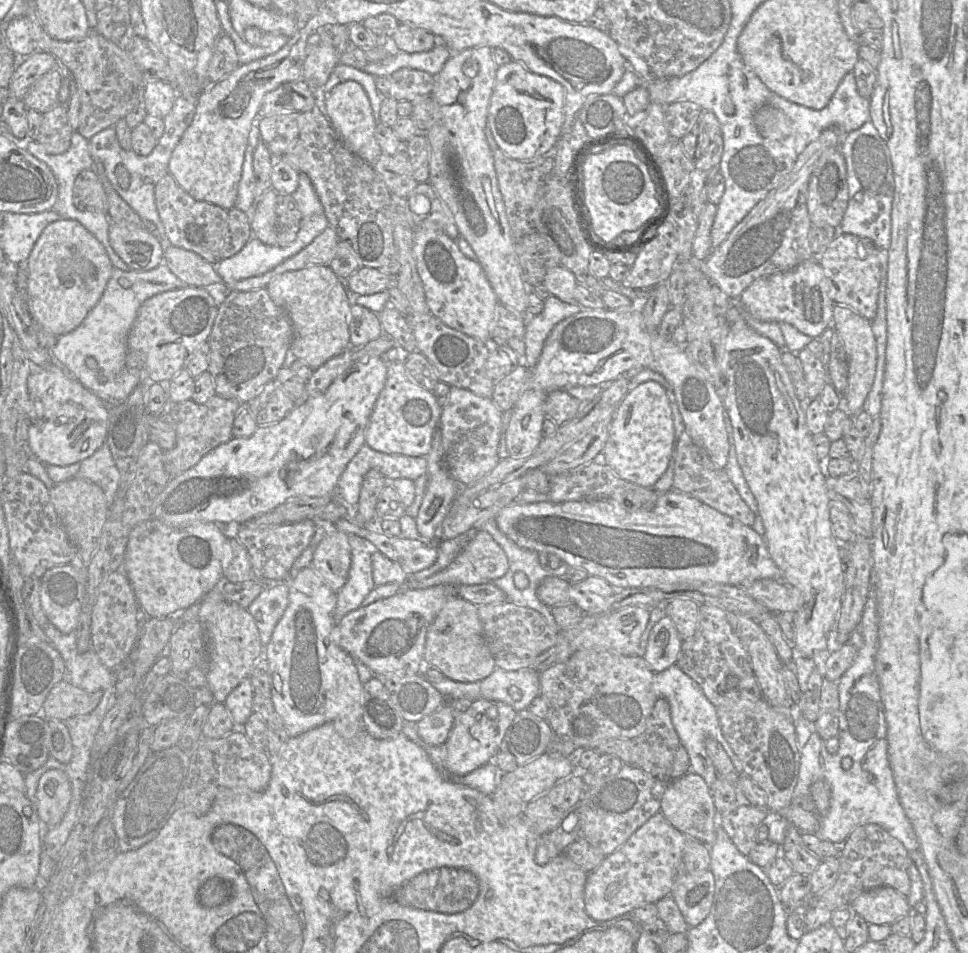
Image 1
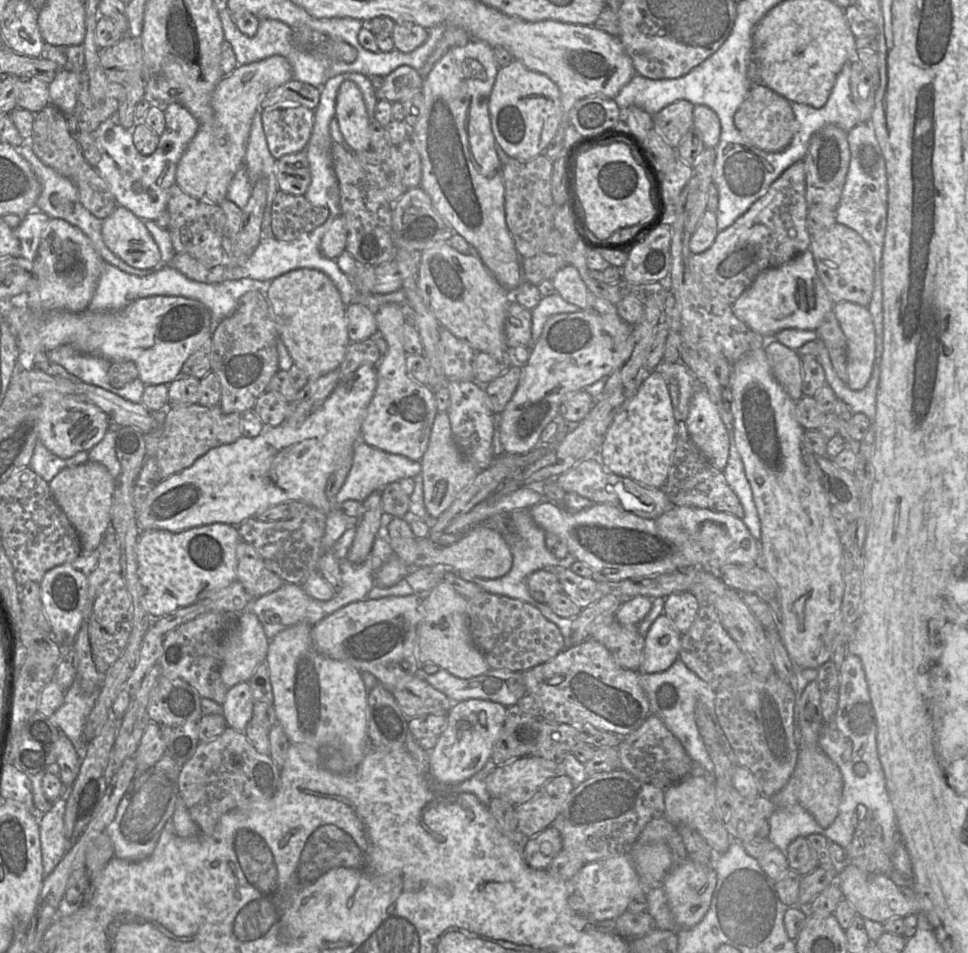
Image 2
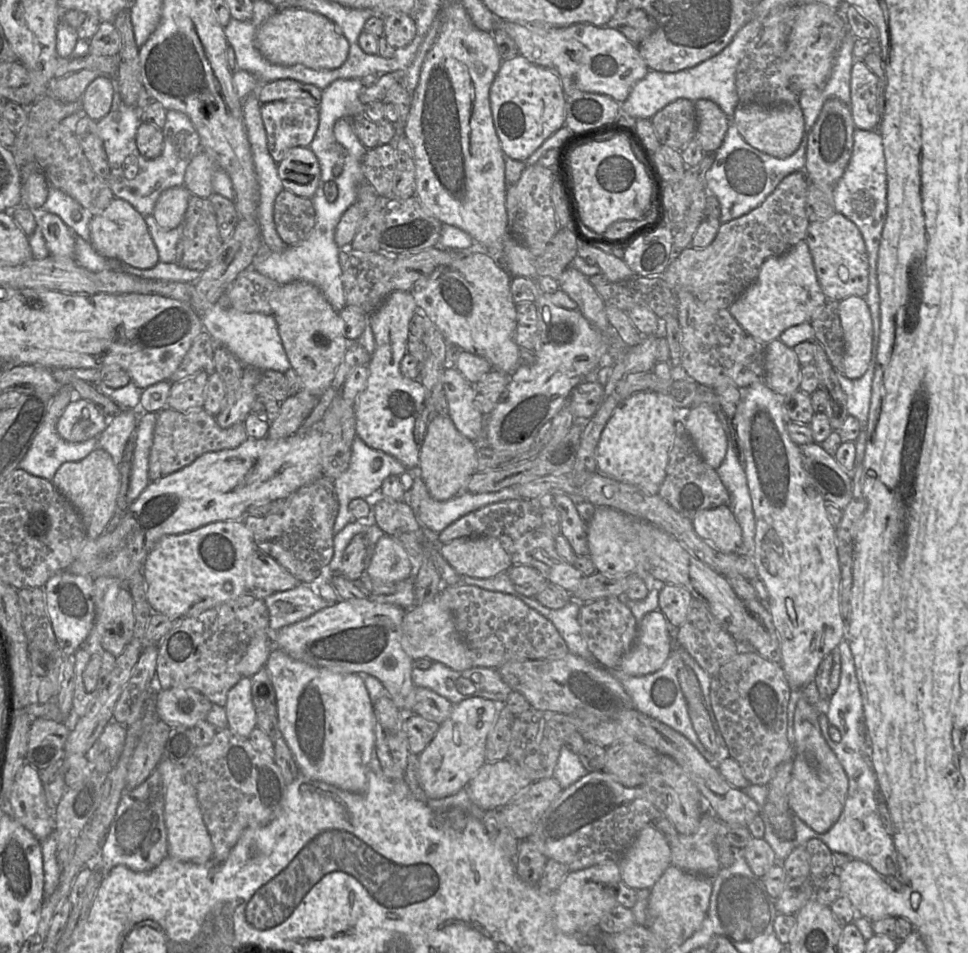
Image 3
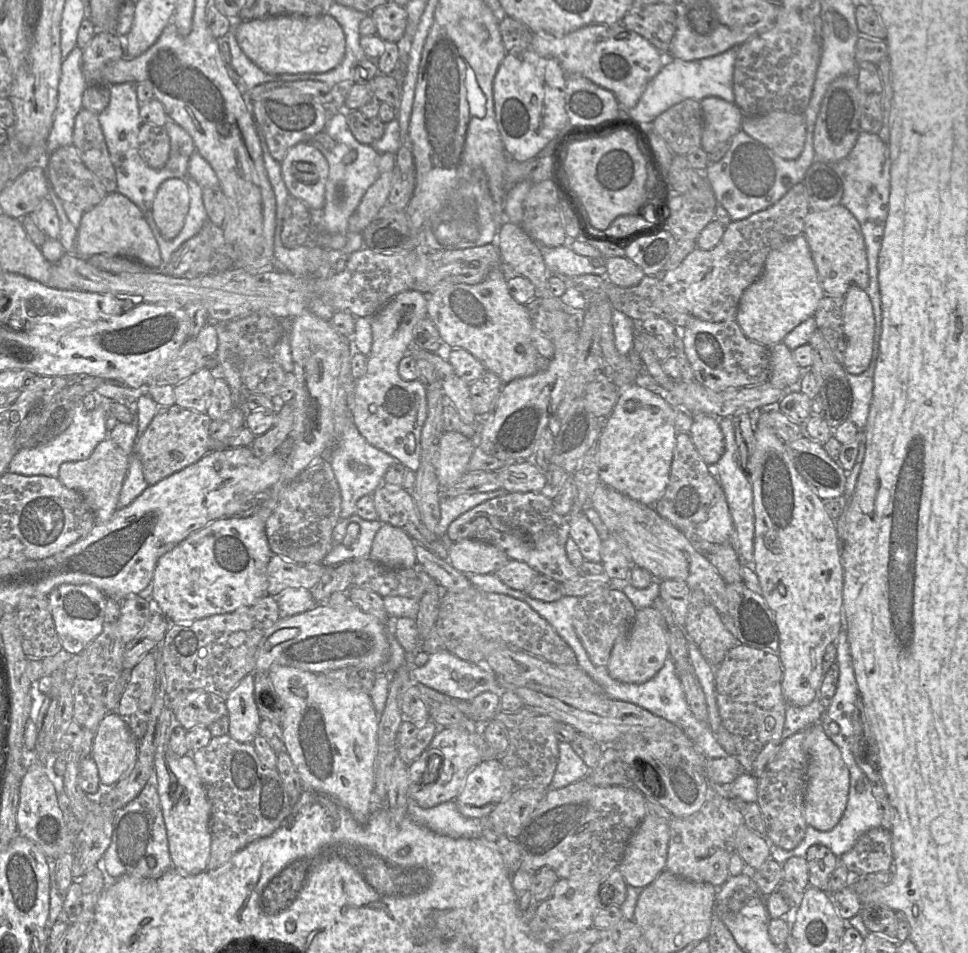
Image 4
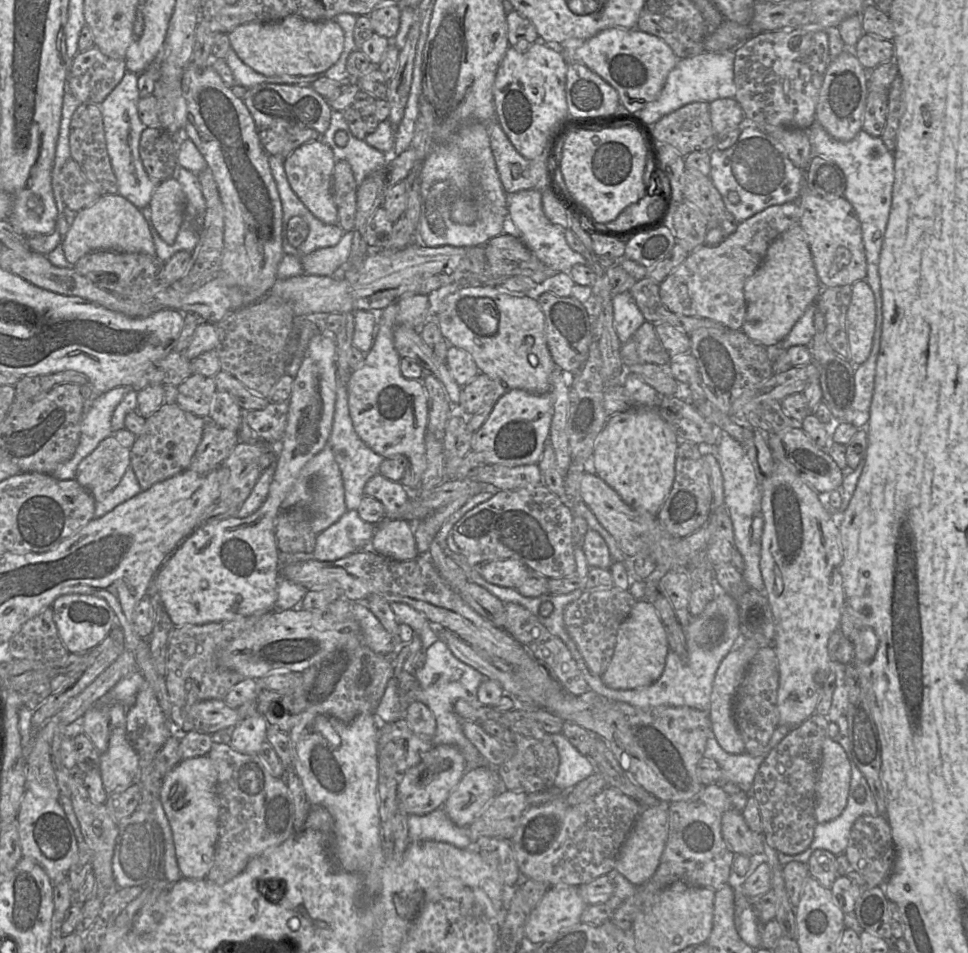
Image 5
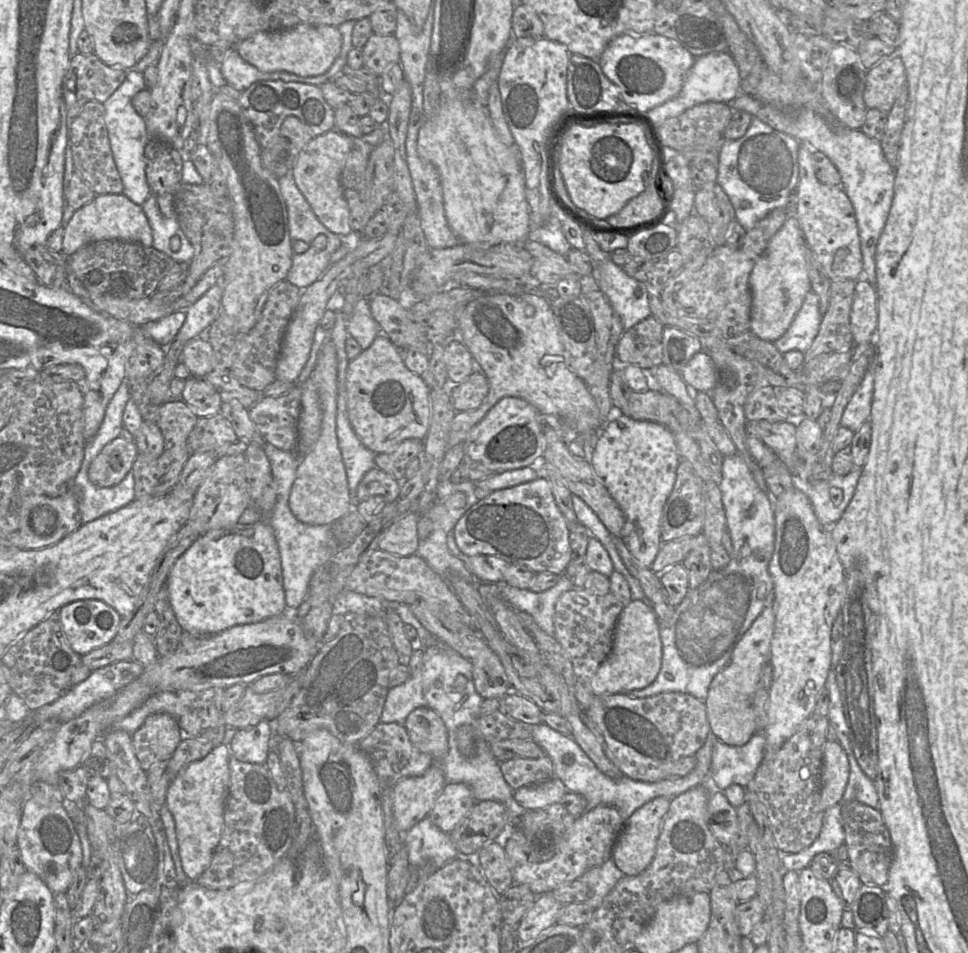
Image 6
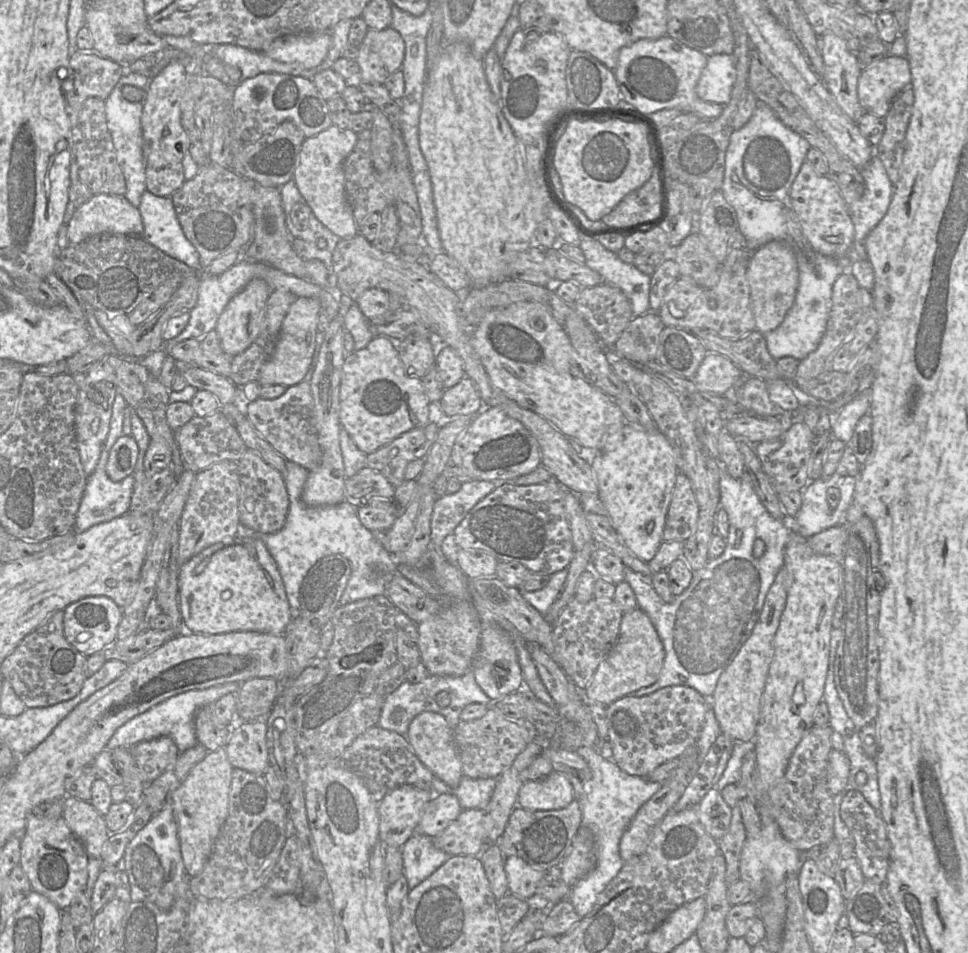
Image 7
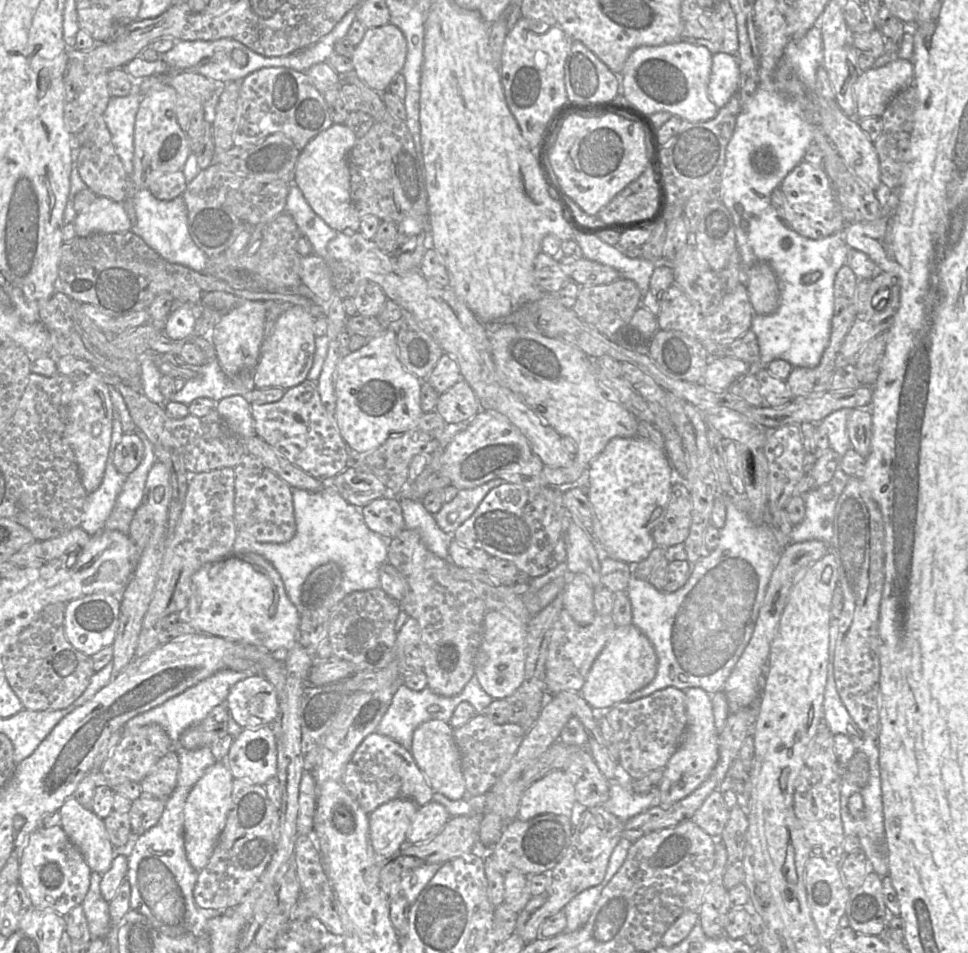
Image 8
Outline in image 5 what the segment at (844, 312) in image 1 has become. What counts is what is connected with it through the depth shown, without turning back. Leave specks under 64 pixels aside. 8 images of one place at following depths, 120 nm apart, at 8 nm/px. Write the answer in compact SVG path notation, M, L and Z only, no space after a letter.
M866 280L854 283L851 286L851 300L846 313L846 332L849 345L848 359L854 365L862 364L869 357L875 331L875 317L875 300L870 286Z

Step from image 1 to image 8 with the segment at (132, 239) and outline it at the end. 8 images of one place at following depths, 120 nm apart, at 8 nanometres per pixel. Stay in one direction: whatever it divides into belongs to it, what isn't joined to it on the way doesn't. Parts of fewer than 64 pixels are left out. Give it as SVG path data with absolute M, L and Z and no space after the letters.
M96 197L84 211L76 215L73 224L78 237L93 233L124 233L132 229L123 204L106 197Z

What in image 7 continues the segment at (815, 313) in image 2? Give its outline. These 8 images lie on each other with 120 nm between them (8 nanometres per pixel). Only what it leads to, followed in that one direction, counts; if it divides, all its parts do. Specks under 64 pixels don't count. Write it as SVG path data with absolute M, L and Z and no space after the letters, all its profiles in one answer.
M768 242L752 252L746 276L750 287L755 329L766 334L782 324L794 304L799 285L797 252L791 243Z

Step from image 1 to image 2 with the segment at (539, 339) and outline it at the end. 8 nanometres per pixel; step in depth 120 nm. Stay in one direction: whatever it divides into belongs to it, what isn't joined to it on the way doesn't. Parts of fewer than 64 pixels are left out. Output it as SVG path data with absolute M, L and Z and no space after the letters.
M558 293L542 297L538 305L531 310L531 342L529 349L540 338L546 321L554 315L562 313L575 313L581 308L566 302Z

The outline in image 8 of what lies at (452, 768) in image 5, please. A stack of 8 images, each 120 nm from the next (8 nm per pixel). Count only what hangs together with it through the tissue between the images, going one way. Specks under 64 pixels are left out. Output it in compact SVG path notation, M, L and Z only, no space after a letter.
M396 798L369 814L369 838L378 859L392 859L408 844L407 835L418 808L411 799Z

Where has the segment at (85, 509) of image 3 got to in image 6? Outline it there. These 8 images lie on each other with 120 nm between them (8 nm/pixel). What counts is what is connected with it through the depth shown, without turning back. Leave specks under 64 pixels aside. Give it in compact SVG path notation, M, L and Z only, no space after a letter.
M116 437L92 460L89 480L98 487L112 487L120 483L131 471L139 451L135 442Z

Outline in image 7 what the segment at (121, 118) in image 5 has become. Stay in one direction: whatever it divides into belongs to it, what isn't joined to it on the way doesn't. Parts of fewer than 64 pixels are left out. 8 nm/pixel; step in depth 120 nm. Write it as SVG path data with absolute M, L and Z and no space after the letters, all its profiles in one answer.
M134 72L128 74L127 76L122 76L119 82L111 91L108 98L105 100L107 127L112 137L117 162L121 167L126 183L126 192L124 197L132 206L136 208L139 207L141 197L146 190L146 163L143 153L143 136L141 127L143 103L127 101L123 97L121 89L124 85L132 85L140 89L146 89L150 79L151 78L149 76Z

